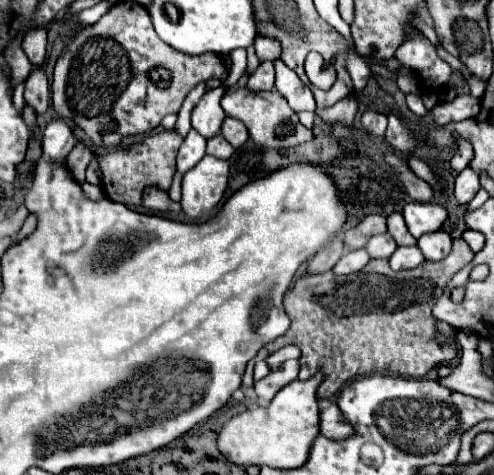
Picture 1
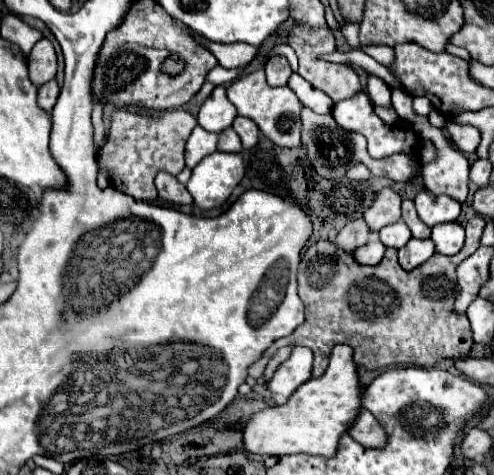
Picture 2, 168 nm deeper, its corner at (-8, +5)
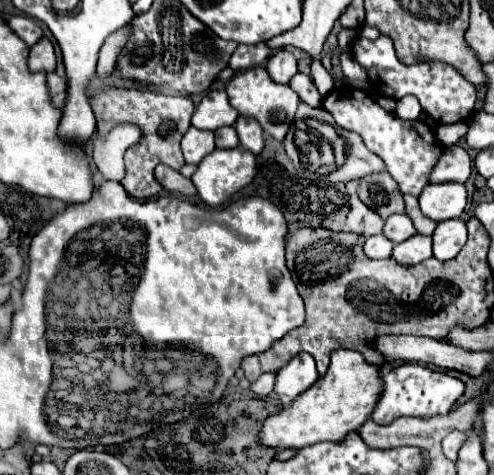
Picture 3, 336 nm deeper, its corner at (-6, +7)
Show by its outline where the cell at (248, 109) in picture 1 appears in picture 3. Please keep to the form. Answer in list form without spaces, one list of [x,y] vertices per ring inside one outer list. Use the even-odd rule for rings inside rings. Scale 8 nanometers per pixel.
[[[254,66],[250,70],[244,70],[240,74],[236,74],[228,86],[226,86],[226,94],[228,94],[228,100],[230,104],[242,114],[242,116],[250,116],[250,118],[256,118],[262,126],[262,130],[270,136],[274,136],[276,140],[284,140],[292,122],[294,122],[294,116],[296,116],[296,108],[300,104],[300,98],[298,94],[290,88],[290,86],[282,86],[282,84],[276,84],[270,80],[268,72],[264,66]]]

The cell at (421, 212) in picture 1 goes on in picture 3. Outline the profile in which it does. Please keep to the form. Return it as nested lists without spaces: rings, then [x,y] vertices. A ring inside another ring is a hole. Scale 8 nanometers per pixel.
[[[430,184],[422,190],[420,210],[434,222],[458,218],[466,208],[466,188],[464,184]]]

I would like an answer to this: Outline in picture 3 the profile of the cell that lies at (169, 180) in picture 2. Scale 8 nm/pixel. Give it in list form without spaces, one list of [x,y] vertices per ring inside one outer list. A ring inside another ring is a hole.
[[[158,164],[154,176],[162,184],[162,188],[172,192],[172,194],[180,194],[180,196],[194,196],[196,194],[196,188],[194,188],[192,180],[184,178],[180,172],[176,172],[176,170],[172,170],[164,164]]]

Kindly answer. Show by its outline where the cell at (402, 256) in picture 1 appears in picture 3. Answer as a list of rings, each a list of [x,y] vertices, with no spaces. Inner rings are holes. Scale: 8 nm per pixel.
[[[414,234],[412,238],[396,244],[392,252],[392,258],[402,266],[420,264],[428,260],[430,256],[432,256],[432,238],[422,236],[422,234]]]

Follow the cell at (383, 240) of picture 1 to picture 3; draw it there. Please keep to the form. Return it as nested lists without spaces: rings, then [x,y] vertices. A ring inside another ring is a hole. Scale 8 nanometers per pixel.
[[[392,214],[392,216],[386,220],[382,234],[384,234],[388,240],[392,240],[394,244],[398,244],[398,242],[404,242],[406,238],[414,236],[416,230],[414,230],[412,220],[410,220],[406,214]]]

